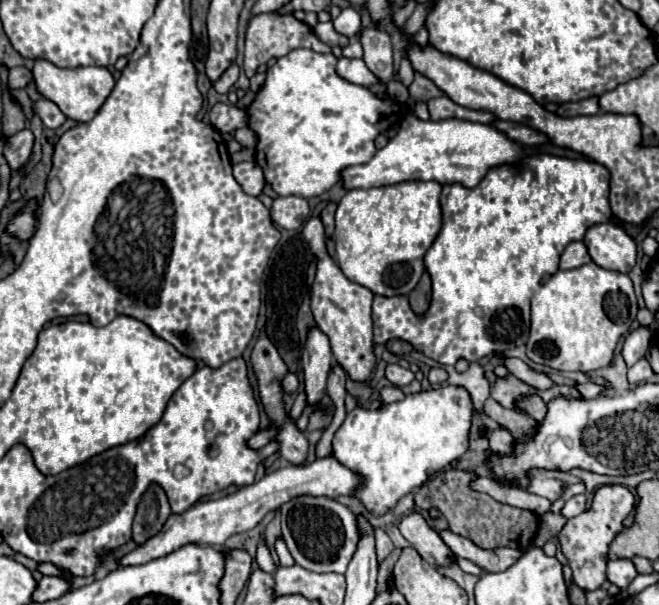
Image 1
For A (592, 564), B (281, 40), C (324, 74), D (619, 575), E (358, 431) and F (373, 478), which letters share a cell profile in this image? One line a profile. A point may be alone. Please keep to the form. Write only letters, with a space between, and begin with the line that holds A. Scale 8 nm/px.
A
B
C
D
E F

